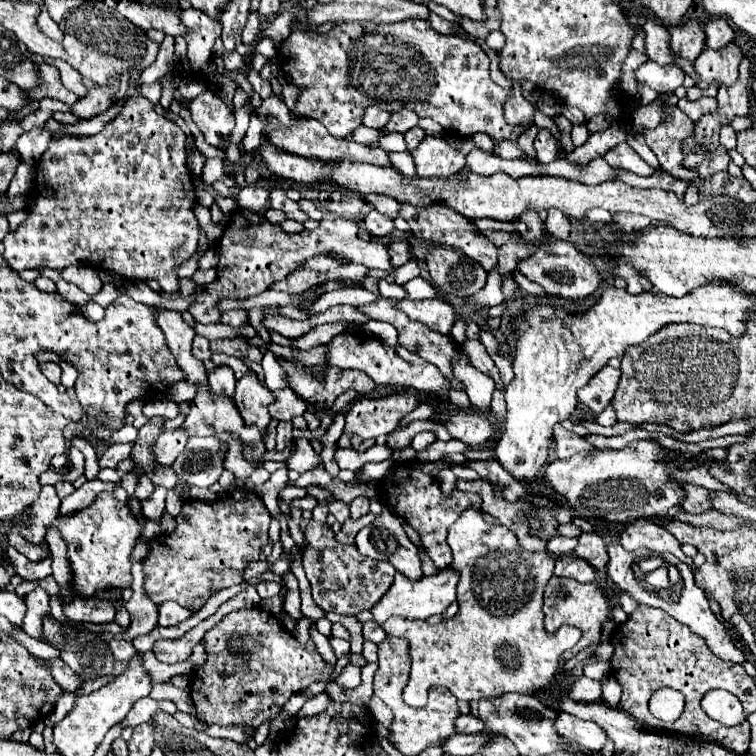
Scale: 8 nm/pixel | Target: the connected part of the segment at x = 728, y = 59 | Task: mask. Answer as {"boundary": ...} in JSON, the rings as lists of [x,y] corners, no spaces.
{"boundary":[[[733,42],[727,44],[723,50],[709,50],[705,48],[697,62],[693,64],[695,72],[697,72],[697,88],[707,90],[713,82],[717,82],[719,86],[729,86],[737,80],[737,70],[741,64],[741,48],[735,46]]]}

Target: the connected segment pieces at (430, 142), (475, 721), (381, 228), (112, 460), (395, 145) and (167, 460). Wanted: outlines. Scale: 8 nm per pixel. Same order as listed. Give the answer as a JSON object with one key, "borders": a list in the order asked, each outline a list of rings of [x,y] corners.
{"borders":[[[[427,136],[411,156],[417,164],[419,176],[449,176],[465,166],[465,158],[471,150],[475,150],[475,142],[471,138],[463,138],[459,148],[453,148],[443,138]]],[[[461,714],[461,716],[455,720],[455,729],[458,733],[462,734],[479,733],[484,730],[484,727],[484,723],[478,718],[473,718],[472,714]]],[[[373,210],[367,218],[365,218],[365,226],[367,226],[367,232],[371,236],[387,236],[393,232],[393,220],[389,220],[387,216],[379,214],[377,210]]],[[[113,444],[99,458],[99,468],[117,468],[117,464],[131,454],[131,444]]],[[[393,132],[387,136],[381,136],[377,143],[368,144],[369,148],[383,148],[386,152],[404,152],[407,150],[404,135]]],[[[175,430],[175,432],[163,432],[157,438],[157,444],[153,444],[153,456],[157,460],[157,464],[165,466],[165,464],[173,464],[173,460],[181,454],[181,450],[185,448],[187,442],[187,434],[185,430]]]]}

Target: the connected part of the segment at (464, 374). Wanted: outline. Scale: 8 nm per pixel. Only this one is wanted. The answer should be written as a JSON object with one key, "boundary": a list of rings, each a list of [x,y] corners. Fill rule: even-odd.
{"boundary":[[[461,350],[459,360],[453,362],[453,372],[459,380],[463,380],[467,384],[467,396],[473,404],[473,408],[487,412],[491,406],[491,398],[493,398],[493,390],[495,384],[489,376],[485,376],[483,372],[479,372],[471,362],[469,356]]]}

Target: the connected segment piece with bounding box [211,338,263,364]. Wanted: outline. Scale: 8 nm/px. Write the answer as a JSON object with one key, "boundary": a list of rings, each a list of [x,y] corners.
{"boundary":[[[245,338],[213,340],[213,342],[211,342],[211,352],[213,352],[213,354],[223,352],[223,354],[227,354],[227,356],[235,356],[235,358],[239,358],[239,360],[249,360],[249,362],[255,362],[255,364],[261,364],[261,360],[263,360],[263,354],[259,352],[259,348],[247,346]]]}

